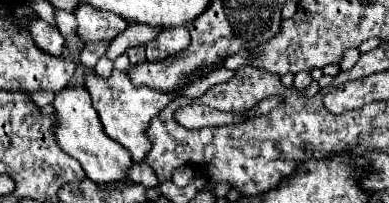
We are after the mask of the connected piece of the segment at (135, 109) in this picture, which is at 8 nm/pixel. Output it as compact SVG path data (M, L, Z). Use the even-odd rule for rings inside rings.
M87 70L85 86L91 94L93 108L97 110L97 114L101 118L105 134L109 138L113 138L115 142L123 144L131 152L133 162L141 162L151 146L147 140L147 134L145 134L151 118L157 116L175 96L151 90L149 86L137 86L137 88L131 86L131 80L127 78L127 70L113 70L111 78L99 78L99 74L95 74L95 70Z

